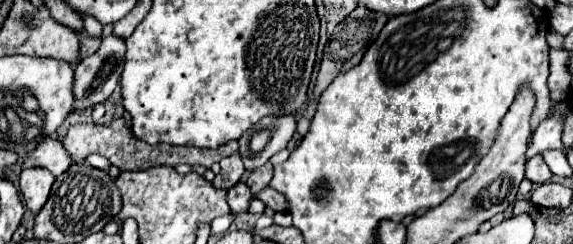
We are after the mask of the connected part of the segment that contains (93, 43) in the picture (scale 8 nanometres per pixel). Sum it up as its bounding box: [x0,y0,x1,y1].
[81,34,101,58]

